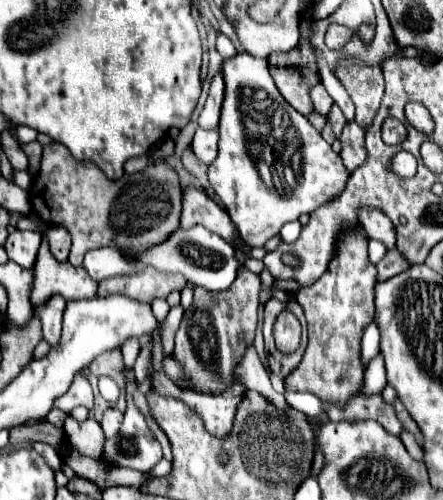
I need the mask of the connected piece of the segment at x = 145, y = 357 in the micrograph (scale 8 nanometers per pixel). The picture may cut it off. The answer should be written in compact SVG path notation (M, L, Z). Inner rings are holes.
M153 340L147 342L147 344L141 348L139 356L137 356L137 362L135 362L135 374L139 376L139 382L143 382L143 380L147 378L151 358L153 358Z

